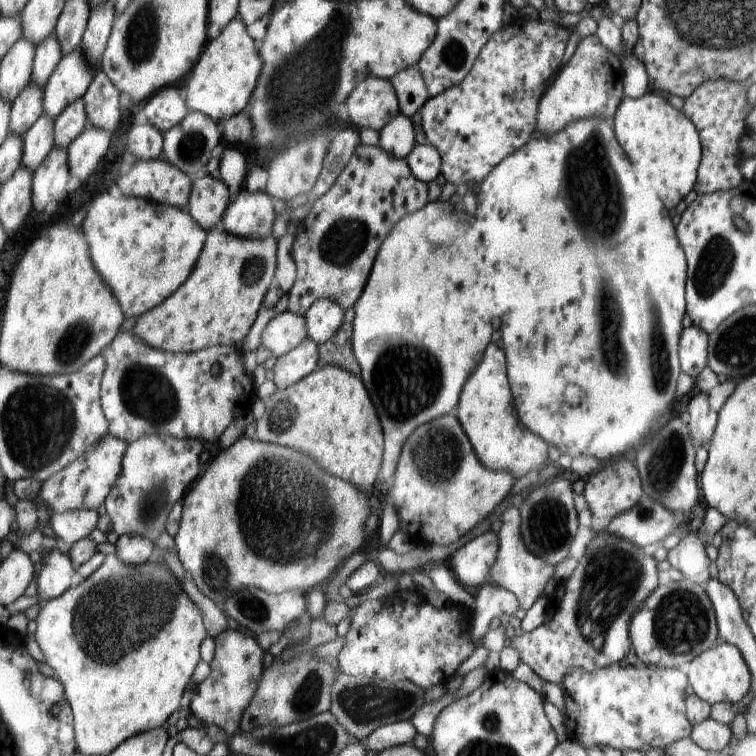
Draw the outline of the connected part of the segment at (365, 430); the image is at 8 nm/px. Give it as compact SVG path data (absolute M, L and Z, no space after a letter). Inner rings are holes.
M326 365L290 388L276 389L266 402L264 414L256 421L256 438L282 446L290 446L292 440L292 444L300 444L296 446L298 450L310 454L312 430L312 452L320 452L312 456L320 460L330 474L352 480L364 494L370 495L378 472L382 472L383 426L380 426L380 421L362 379L343 367Z

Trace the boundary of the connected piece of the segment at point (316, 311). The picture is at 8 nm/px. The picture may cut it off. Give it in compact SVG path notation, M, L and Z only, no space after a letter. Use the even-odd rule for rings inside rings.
M319 299L304 314L306 320L306 332L315 343L326 342L332 338L344 320L344 310L328 299Z

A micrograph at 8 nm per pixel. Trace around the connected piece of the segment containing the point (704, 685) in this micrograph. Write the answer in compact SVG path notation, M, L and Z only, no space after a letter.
M730 643L717 644L715 647L699 654L694 661L686 667L688 682L691 682L692 692L698 698L710 704L730 702L737 704L750 690L750 667L747 665L739 647Z

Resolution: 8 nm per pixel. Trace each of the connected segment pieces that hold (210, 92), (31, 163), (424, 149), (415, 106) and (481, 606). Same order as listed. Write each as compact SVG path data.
M236 18L221 34L209 41L209 48L204 50L196 68L182 88L186 106L190 111L202 112L208 118L223 121L235 117L251 102L259 77L262 76L263 59L256 50L255 39L246 32L243 19Z
M44 114L34 126L30 127L25 136L23 165L32 170L32 174L38 172L38 168L48 158L50 150L54 147L54 122Z
M430 143L416 144L405 161L410 164L415 177L422 182L429 184L432 180L441 180L440 153Z
M409 66L406 70L400 70L389 82L398 96L400 113L409 119L429 99L428 88L426 88L426 82L424 82L419 66Z
M494 583L481 586L474 592L472 640L478 642L496 625L498 617L514 616L521 603L515 594Z

